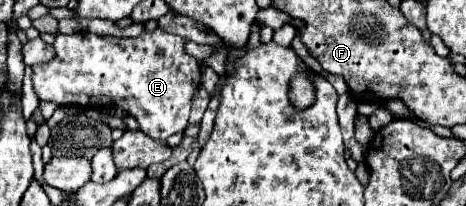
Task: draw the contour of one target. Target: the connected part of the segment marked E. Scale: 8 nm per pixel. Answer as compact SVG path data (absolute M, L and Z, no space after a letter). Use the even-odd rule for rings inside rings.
M160 26L152 32L142 32L136 38L114 38L114 36L98 36L92 32L74 32L74 34L58 34L54 42L56 58L48 64L34 66L32 84L40 100L52 100L58 106L72 104L72 106L118 106L124 112L132 114L144 134L154 140L166 140L176 132L184 132L188 126L192 96L200 86L200 72L202 66L196 62L194 56L186 52L184 38L176 34L168 34L160 30Z

